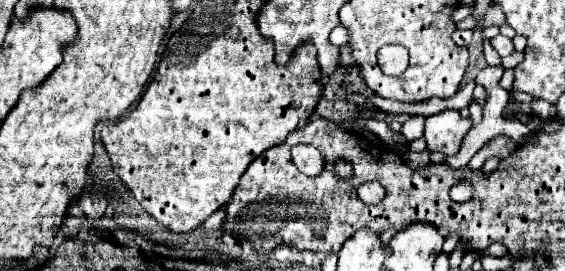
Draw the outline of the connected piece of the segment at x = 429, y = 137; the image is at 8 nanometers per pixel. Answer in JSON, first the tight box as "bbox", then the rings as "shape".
{"bbox":[425,110,471,156],"shape":[[[443,110],[435,116],[429,116],[425,122],[427,150],[437,150],[445,156],[457,154],[469,128],[471,118],[461,118],[457,110]]]}

